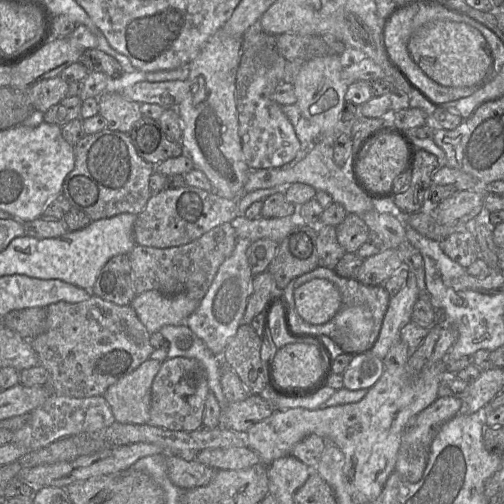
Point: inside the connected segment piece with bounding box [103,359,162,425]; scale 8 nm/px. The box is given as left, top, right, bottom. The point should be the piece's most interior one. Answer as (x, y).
(129, 398)

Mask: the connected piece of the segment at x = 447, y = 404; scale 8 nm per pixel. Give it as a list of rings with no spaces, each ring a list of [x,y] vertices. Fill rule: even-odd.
[[[438,397],[406,429],[395,464],[395,470],[405,480],[415,483],[422,478],[439,428],[461,412],[461,406],[460,398]]]

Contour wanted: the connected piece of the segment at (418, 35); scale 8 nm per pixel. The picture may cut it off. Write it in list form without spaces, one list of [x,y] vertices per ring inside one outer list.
[[[434,21],[421,27],[409,39],[408,50],[422,71],[442,86],[481,86],[491,74],[493,58],[485,37],[463,22]]]

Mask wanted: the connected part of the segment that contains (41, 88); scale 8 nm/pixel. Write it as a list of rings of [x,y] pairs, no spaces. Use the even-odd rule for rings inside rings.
[[[59,75],[43,79],[28,89],[28,97],[35,110],[45,113],[67,96],[68,85]]]

